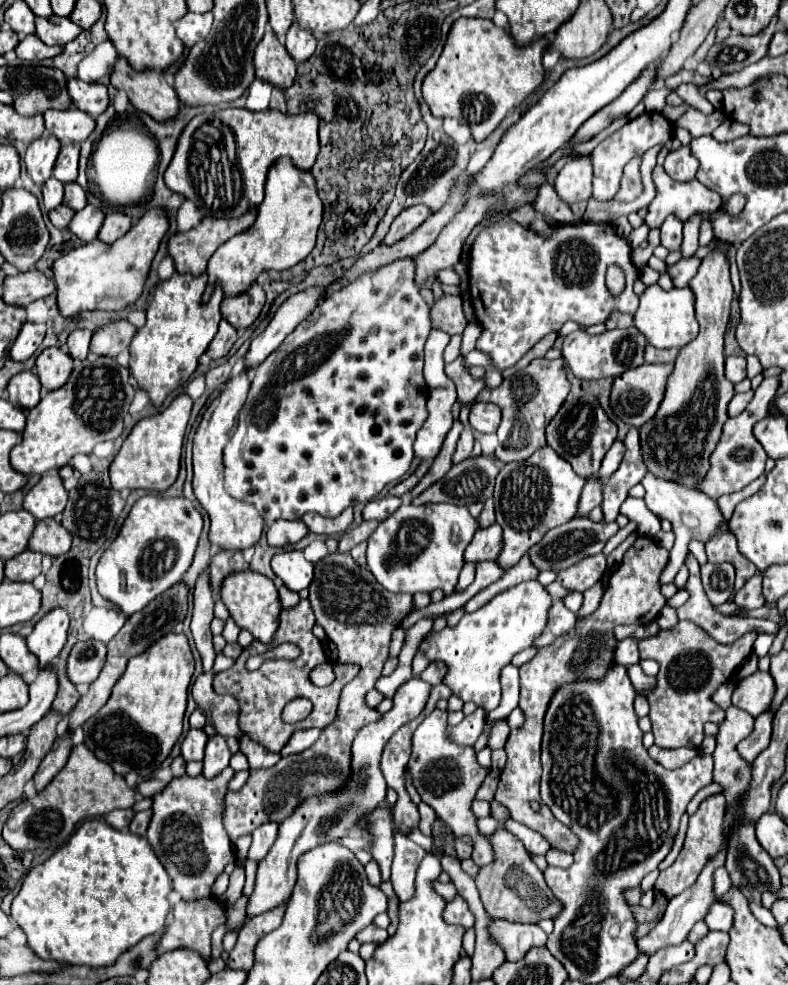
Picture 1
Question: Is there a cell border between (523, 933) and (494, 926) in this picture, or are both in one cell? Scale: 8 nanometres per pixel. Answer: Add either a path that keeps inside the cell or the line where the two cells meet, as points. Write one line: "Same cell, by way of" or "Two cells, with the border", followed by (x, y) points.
Same cell, by way of (508, 930)

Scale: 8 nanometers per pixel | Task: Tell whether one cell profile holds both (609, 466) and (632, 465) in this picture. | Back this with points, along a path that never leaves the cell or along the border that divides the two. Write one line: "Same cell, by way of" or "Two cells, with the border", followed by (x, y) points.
Two cells, with the border (603, 481), (610, 478), (620, 467), (625, 450), (623, 442)

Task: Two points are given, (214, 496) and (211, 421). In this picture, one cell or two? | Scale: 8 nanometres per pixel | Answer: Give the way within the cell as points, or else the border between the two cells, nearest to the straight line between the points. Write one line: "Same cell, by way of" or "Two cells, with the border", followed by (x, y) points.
Same cell, by way of (207, 459)

